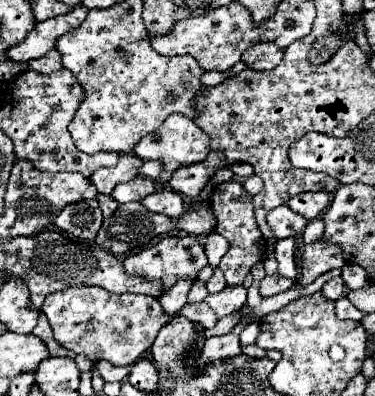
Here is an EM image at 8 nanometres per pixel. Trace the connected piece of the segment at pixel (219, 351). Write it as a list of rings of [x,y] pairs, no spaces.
[[[238,323],[234,327],[234,331],[224,337],[208,337],[204,341],[200,359],[196,363],[196,371],[202,371],[206,365],[210,365],[214,361],[226,361],[226,359],[238,357],[242,353],[242,345],[238,341],[238,335],[242,329],[244,329],[244,323]]]

